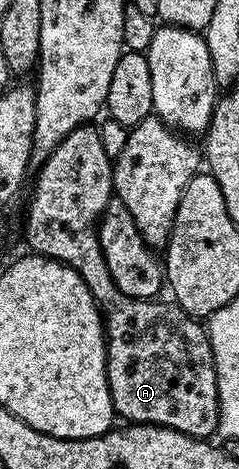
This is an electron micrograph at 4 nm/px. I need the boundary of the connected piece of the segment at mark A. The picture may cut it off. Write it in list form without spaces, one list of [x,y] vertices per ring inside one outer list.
[[[94,125],[85,127],[77,127],[72,133],[68,133],[68,137],[64,137],[64,141],[60,141],[60,145],[56,145],[56,149],[47,157],[44,162],[37,168],[38,176],[34,179],[34,196],[30,199],[30,204],[26,207],[26,243],[31,252],[36,255],[47,255],[49,259],[55,259],[64,264],[65,267],[73,269],[79,277],[84,281],[84,285],[88,285],[88,289],[92,293],[94,302],[99,308],[104,309],[104,326],[106,328],[106,376],[108,377],[108,389],[112,397],[112,405],[115,412],[119,416],[122,415],[127,424],[131,423],[151,423],[152,425],[160,425],[168,429],[176,429],[180,433],[188,433],[197,439],[210,439],[217,432],[218,418],[220,417],[220,405],[218,404],[218,378],[216,377],[216,365],[212,357],[212,345],[210,344],[210,333],[205,326],[202,327],[195,316],[183,311],[177,303],[167,301],[167,303],[158,303],[154,299],[133,299],[124,293],[120,293],[120,289],[116,289],[116,281],[112,281],[112,273],[108,273],[108,261],[104,261],[104,253],[100,249],[100,241],[98,240],[98,228],[96,226],[99,219],[102,218],[104,209],[109,205],[111,199],[115,198],[114,193],[114,168],[112,160],[108,154],[104,153],[104,146],[101,140],[99,128]]]

